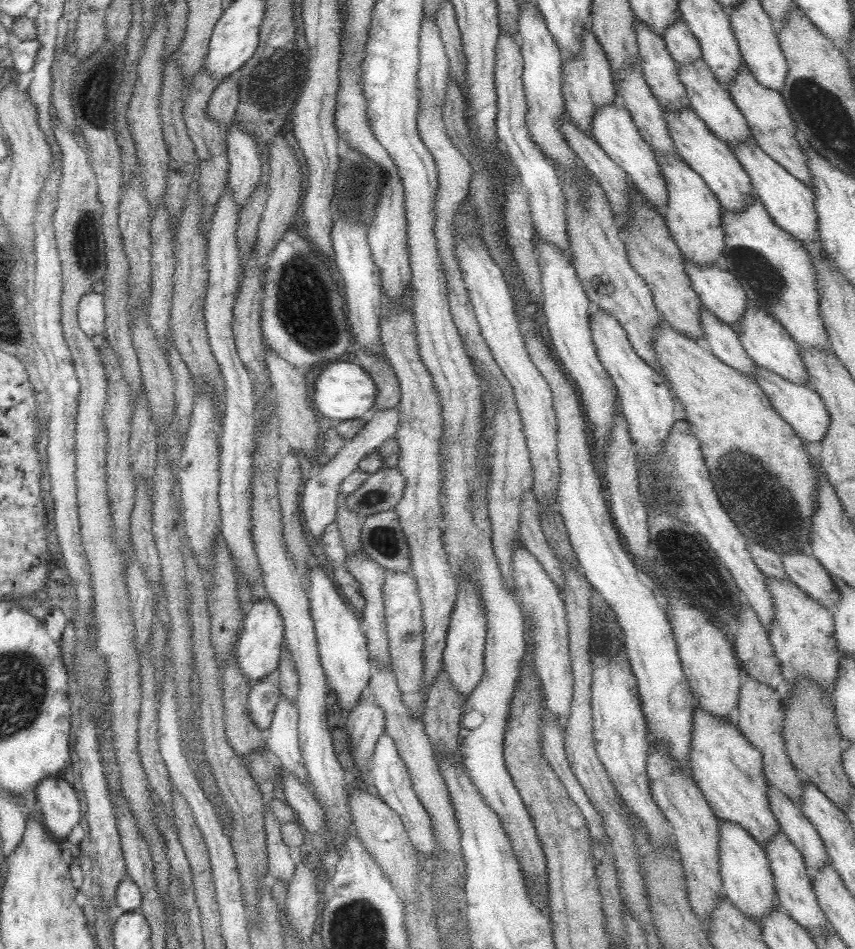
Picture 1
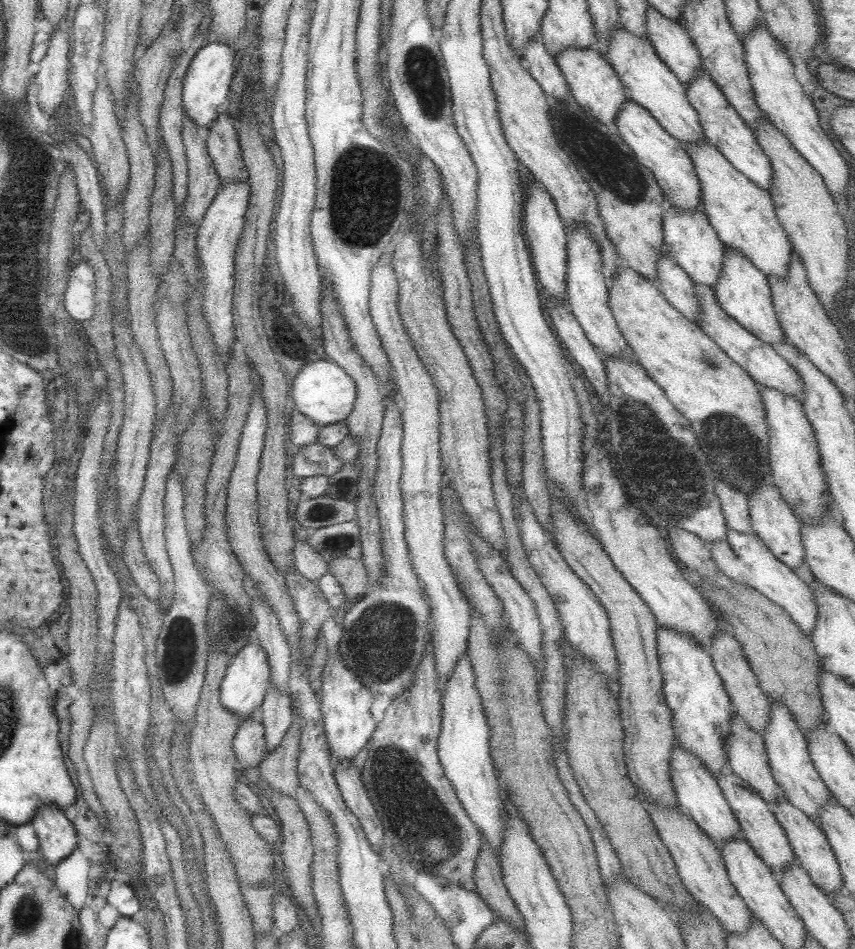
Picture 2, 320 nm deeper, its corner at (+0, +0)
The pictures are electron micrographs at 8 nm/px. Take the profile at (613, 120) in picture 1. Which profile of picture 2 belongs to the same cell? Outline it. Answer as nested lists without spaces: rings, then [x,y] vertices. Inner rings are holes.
[[[565,47],[556,54],[554,59],[565,83],[567,83],[566,87],[572,99],[601,124],[614,126],[614,116],[621,103],[627,98],[624,95],[620,80],[611,69],[608,61],[597,51],[575,47]]]

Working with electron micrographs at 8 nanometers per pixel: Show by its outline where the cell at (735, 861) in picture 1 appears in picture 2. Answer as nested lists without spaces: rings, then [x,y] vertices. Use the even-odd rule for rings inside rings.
[[[677,743],[672,746],[669,759],[669,778],[676,806],[692,820],[719,848],[733,837],[739,837],[739,827],[733,811],[718,787],[717,779],[701,764],[701,761]]]

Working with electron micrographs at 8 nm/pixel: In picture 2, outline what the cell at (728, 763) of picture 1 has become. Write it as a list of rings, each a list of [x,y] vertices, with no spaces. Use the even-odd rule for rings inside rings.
[[[661,625],[656,626],[655,640],[656,655],[659,661],[658,667],[660,668],[662,678],[661,692],[666,707],[671,711],[670,723],[674,734],[674,742],[682,749],[693,753],[701,761],[701,764],[706,766],[706,769],[716,778],[716,774],[720,770],[727,768],[722,742],[733,715],[731,715],[730,709],[731,701],[729,701],[726,695],[721,678],[719,678],[712,665],[709,649],[701,646],[691,637]]]

